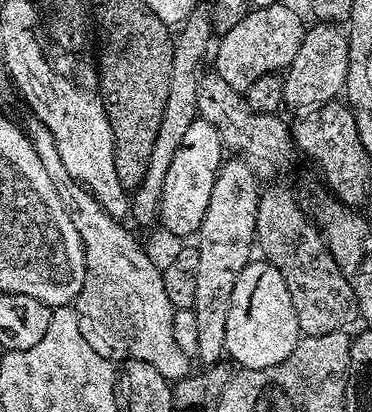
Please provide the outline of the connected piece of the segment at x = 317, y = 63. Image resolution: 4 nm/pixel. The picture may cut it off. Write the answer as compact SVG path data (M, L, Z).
M314 22L306 30L303 45L299 45L299 53L295 53L295 61L291 61L291 65L284 72L284 106L293 111L301 111L297 113L308 113L334 102L345 89L348 52L348 34L338 24Z

